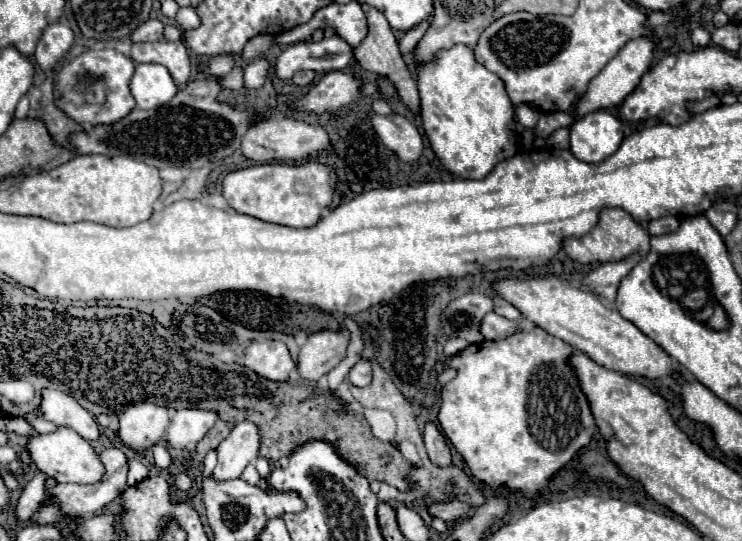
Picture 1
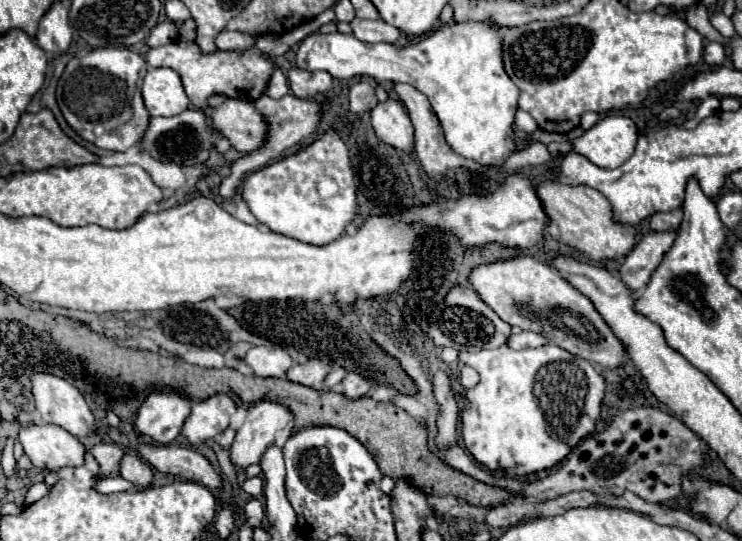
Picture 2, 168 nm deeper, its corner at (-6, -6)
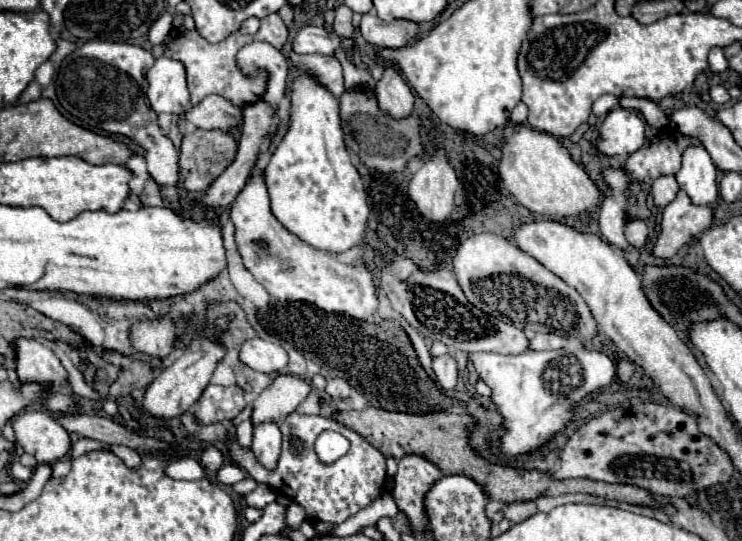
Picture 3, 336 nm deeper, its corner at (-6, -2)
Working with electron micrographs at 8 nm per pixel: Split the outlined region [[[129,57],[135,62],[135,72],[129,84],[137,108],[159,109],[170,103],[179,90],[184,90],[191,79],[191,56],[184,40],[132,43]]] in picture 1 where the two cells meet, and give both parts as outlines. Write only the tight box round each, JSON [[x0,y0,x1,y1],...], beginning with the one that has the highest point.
[[129,40,191,90],[129,63,179,110]]

